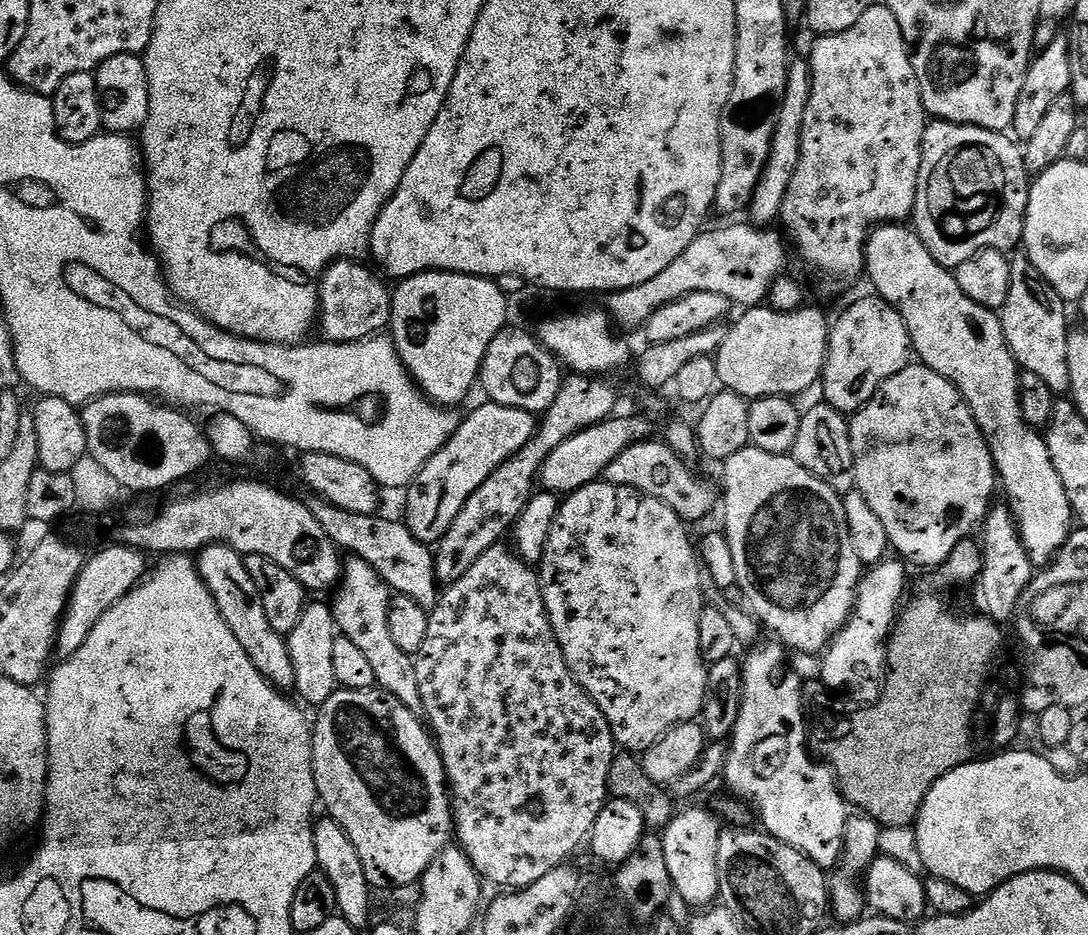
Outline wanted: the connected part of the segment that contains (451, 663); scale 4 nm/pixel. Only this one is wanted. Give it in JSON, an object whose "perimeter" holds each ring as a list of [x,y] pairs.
{"perimeter":[[[499,543],[486,550],[486,554],[482,554],[482,558],[470,566],[464,577],[443,589],[428,618],[426,642],[422,642],[422,650],[415,652],[414,659],[418,690],[422,693],[424,706],[422,714],[436,741],[436,748],[444,763],[444,774],[448,777],[455,839],[487,883],[489,880],[497,884],[500,890],[519,890],[529,888],[538,882],[538,878],[546,878],[550,870],[565,867],[571,861],[568,859],[575,854],[576,847],[591,837],[594,822],[610,799],[608,779],[610,766],[618,755],[618,745],[610,730],[610,722],[606,722],[602,710],[598,710],[588,691],[577,682],[576,676],[568,668],[564,647],[554,634],[546,602],[542,598],[539,571],[516,555],[511,547],[504,547],[503,543]]]}

